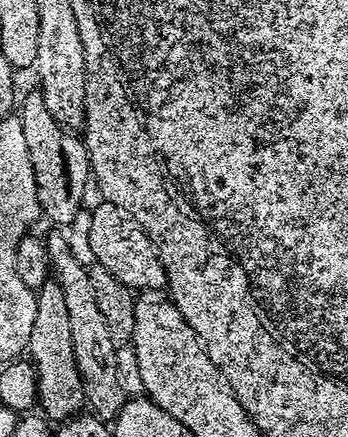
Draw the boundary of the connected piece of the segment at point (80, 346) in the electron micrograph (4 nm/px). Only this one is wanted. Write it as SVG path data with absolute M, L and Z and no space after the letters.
M66 233L46 235L45 241L49 248L54 281L61 284L63 289L61 300L69 308L69 324L73 324L75 363L79 368L79 374L83 377L87 402L100 419L114 420L118 418L120 410L125 405L123 390L119 387L121 375L117 343L113 340L109 332L109 324L105 324L105 315L97 304L97 292L93 288L91 271L80 264L77 256L73 256L73 248Z

